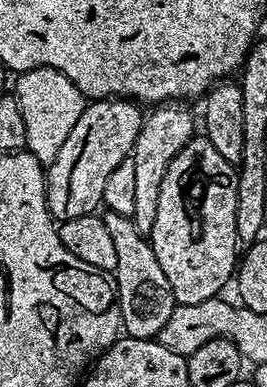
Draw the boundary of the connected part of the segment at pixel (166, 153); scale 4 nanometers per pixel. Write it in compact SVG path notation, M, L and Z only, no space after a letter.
M162 104L154 110L145 115L140 132L136 136L136 144L132 151L132 157L136 164L136 181L135 181L135 199L136 208L132 215L132 219L136 228L141 234L149 236L152 232L152 224L156 224L156 204L160 200L160 184L164 184L164 172L168 172L168 164L172 164L172 160L178 152L186 144L190 142L190 139L195 137L196 130L194 130L194 122L196 126L196 118L189 114L185 110L185 105L182 104Z

